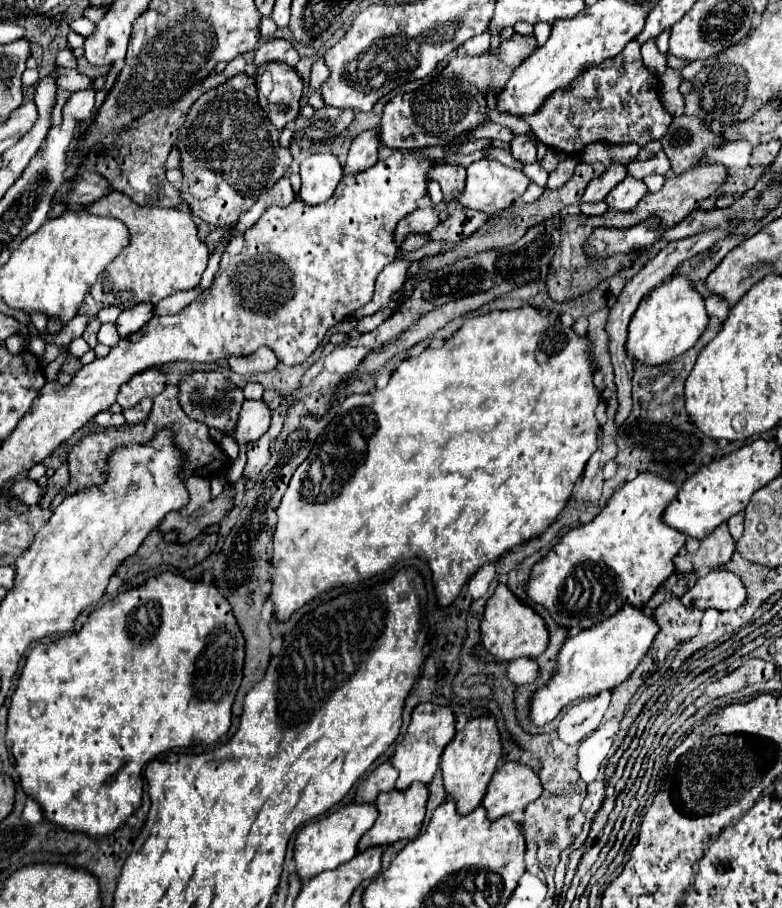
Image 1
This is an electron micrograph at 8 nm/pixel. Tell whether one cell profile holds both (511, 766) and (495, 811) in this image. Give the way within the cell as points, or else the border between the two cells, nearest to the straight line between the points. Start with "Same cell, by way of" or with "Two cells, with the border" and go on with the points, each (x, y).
Same cell, by way of (508, 804)

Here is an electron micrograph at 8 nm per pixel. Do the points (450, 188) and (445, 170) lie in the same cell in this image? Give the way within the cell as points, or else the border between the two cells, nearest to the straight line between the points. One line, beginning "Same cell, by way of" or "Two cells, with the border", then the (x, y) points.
Same cell, by way of (451, 179)

